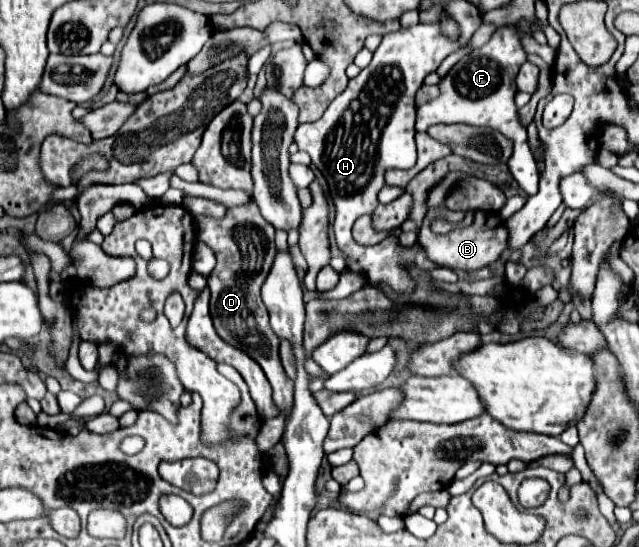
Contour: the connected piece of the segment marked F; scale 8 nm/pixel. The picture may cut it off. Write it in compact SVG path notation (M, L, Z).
M513 24L501 26L493 32L491 40L469 56L461 58L447 76L439 82L439 96L417 108L419 132L425 132L433 124L469 124L469 126L487 126L503 132L503 136L513 140L513 153L507 166L525 194L533 196L539 184L539 170L533 160L531 148L527 144L527 130L521 122L519 108L515 106L515 76L519 66L525 62L525 50L521 46L519 34Z

